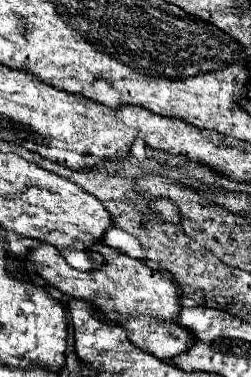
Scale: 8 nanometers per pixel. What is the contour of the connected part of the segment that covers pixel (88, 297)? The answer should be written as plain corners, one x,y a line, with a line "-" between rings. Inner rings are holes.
40,244
20,260
30,264
34,274
42,278
44,284
58,288
62,294
72,298
90,302
102,322
126,328
128,340
134,346
140,346
144,352
150,352
160,360
170,360
192,346
192,334
174,322
180,312
180,290
172,278
164,276
160,270
152,270
142,260
134,260
108,246
102,248
102,244
94,244
92,250
102,254
106,262
104,268
92,272
78,272
68,268
68,264
60,260
60,252
48,244

